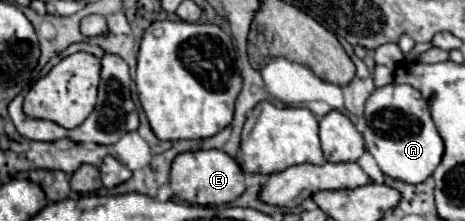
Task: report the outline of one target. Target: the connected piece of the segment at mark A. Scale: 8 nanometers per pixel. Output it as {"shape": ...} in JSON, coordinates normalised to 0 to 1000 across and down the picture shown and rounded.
{"shape":[[[837,380],[811,398],[785,471],[785,552],[789,579],[781,624],[789,688],[798,688],[811,724],[824,787],[880,833],[901,833],[914,824],[944,751],[953,706],[953,633],[931,561],[918,452],[888,389]]]}

